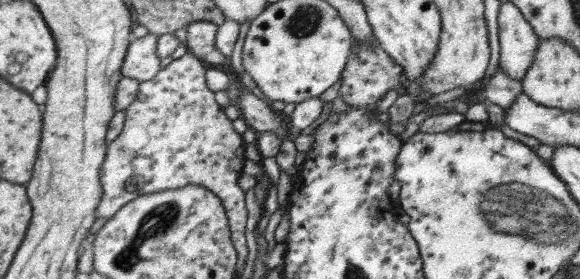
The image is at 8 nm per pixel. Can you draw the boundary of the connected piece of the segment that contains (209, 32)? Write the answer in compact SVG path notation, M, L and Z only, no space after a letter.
M205 20L192 21L185 26L187 37L184 43L187 50L208 65L222 64L226 60L215 45L217 27Z

